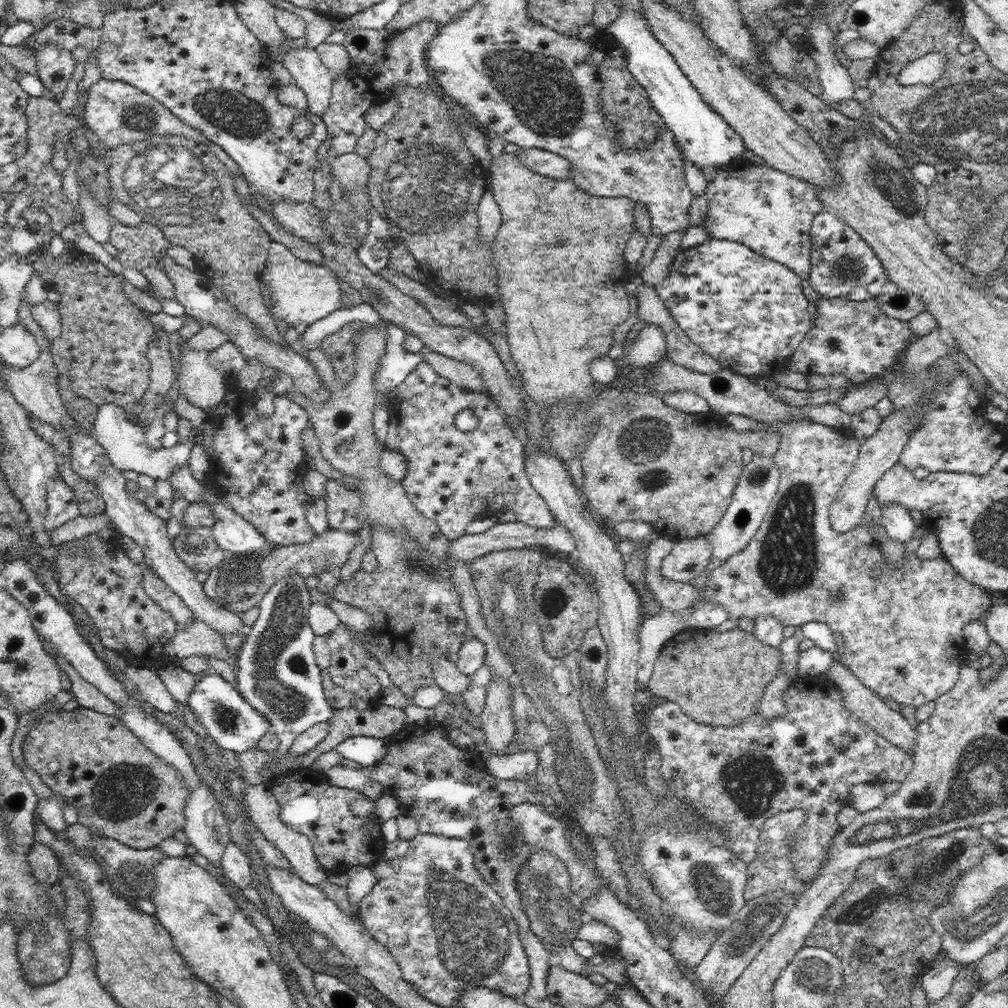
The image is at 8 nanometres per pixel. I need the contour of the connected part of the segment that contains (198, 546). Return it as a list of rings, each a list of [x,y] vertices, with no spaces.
[[[181,527],[173,548],[191,571],[208,574],[224,561],[226,554],[218,547],[212,527]]]

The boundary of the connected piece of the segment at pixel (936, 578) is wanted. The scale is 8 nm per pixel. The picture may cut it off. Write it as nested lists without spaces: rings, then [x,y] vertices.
[[[798,419],[796,421],[786,421],[779,423],[772,423],[766,425],[762,421],[755,421],[755,430],[766,429],[777,430],[781,434],[778,448],[773,454],[774,462],[780,471],[779,487],[775,497],[772,499],[768,512],[764,515],[762,524],[757,530],[757,534],[750,540],[750,543],[739,554],[736,554],[728,561],[716,568],[710,576],[705,586],[705,590],[698,592],[697,589],[692,587],[692,584],[688,582],[676,582],[667,580],[661,574],[661,563],[663,558],[666,557],[674,547],[675,542],[668,536],[660,534],[658,539],[655,539],[652,543],[646,544],[646,566],[644,575],[646,576],[645,583],[648,590],[652,593],[652,597],[656,599],[662,606],[662,609],[668,610],[673,614],[686,614],[689,615],[692,612],[692,608],[700,602],[710,602],[712,600],[715,604],[722,606],[730,618],[739,619],[748,617],[752,620],[756,620],[758,617],[774,617],[780,621],[783,626],[802,626],[807,622],[820,621],[826,623],[830,627],[832,632],[842,635],[843,640],[843,652],[842,656],[845,660],[846,666],[851,672],[862,681],[868,689],[872,689],[878,693],[881,698],[886,698],[898,702],[898,704],[904,704],[906,706],[914,707],[915,709],[924,704],[930,702],[930,700],[936,700],[939,696],[952,690],[952,687],[959,680],[959,671],[963,668],[963,658],[966,654],[966,641],[963,635],[963,628],[967,622],[972,619],[976,620],[988,614],[992,604],[995,600],[992,598],[989,590],[982,588],[970,582],[969,580],[960,577],[960,574],[952,567],[952,564],[946,560],[943,555],[933,558],[933,560],[920,561],[920,558],[916,557],[916,552],[907,553],[902,559],[902,567],[895,567],[892,570],[888,568],[886,558],[882,555],[882,552],[878,546],[876,540],[870,535],[866,525],[856,526],[848,532],[838,533],[831,527],[829,521],[829,505],[832,498],[840,490],[845,478],[851,473],[852,467],[855,465],[858,458],[863,440],[859,438],[852,438],[850,434],[842,434],[838,429],[832,429],[831,426],[819,422],[808,421],[808,419]]]

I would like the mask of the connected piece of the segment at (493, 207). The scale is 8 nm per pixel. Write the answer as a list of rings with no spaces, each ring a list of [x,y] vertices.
[[[490,186],[485,190],[479,202],[477,215],[479,222],[479,245],[490,245],[502,224],[501,210],[496,200],[494,200],[493,190]]]

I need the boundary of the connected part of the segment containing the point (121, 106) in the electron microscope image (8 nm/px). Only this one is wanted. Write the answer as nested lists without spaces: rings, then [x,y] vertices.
[[[100,79],[87,92],[88,102],[86,102],[82,114],[83,123],[96,146],[116,147],[132,141],[144,141],[155,135],[181,135],[197,144],[207,145],[216,154],[216,157],[228,167],[230,173],[234,176],[242,175],[238,163],[234,162],[221,146],[206,139],[198,130],[174,116],[168,107],[164,107],[158,100],[141,92],[138,88],[123,81]]]

